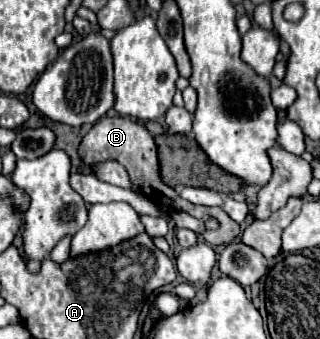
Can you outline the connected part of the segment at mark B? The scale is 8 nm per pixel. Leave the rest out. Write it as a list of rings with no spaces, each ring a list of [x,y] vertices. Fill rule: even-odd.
[[[102,117],[82,139],[80,145],[80,157],[86,165],[94,165],[98,161],[106,161],[106,159],[118,159],[130,173],[130,179],[134,183],[134,187],[138,191],[144,191],[144,195],[154,201],[156,205],[168,205],[174,207],[178,211],[186,211],[192,217],[198,219],[210,219],[216,217],[220,221],[220,229],[216,231],[206,231],[204,233],[204,241],[210,243],[212,247],[216,245],[226,245],[230,241],[234,241],[236,237],[240,237],[240,225],[236,221],[232,221],[228,217],[228,213],[222,207],[202,207],[202,205],[192,205],[190,201],[182,199],[172,187],[168,187],[162,177],[160,177],[160,163],[158,163],[158,151],[156,151],[156,143],[152,139],[152,135],[148,133],[148,129],[144,127],[144,123],[138,123],[130,117]]]

